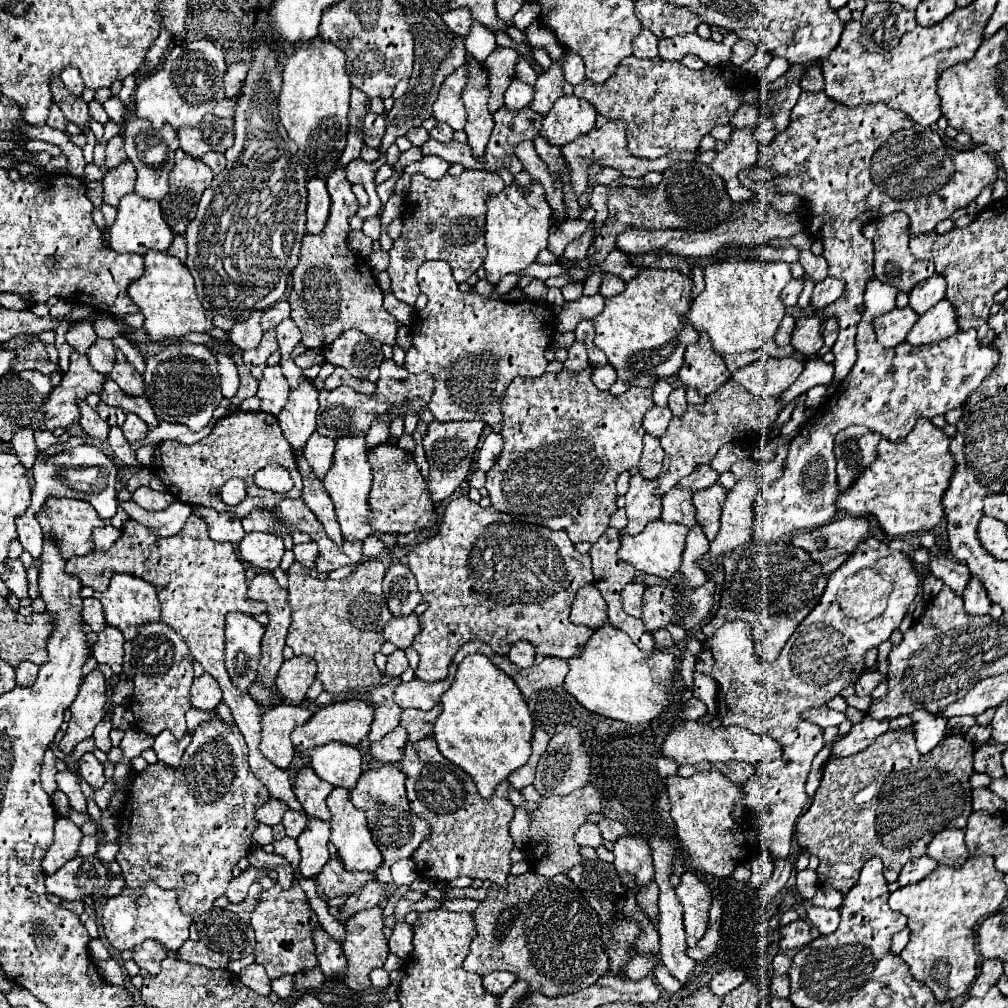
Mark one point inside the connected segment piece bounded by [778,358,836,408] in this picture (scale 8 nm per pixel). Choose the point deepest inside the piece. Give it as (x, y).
(819, 372)

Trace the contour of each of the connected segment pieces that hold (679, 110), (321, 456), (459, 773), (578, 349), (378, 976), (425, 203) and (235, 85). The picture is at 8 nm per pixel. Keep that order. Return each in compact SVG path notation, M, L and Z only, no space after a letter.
M628 56L604 84L584 80L574 86L574 94L592 102L596 112L604 118L626 124L628 152L632 156L660 158L674 150L696 150L700 138L708 134L712 126L728 124L730 116L742 104L762 104L770 110L776 134L782 134L788 128L790 112L802 92L802 76L808 68L820 66L822 58L792 64L790 70L774 82L762 82L758 76L738 76L734 82L726 82L722 68L706 66L702 70L690 70L682 62L666 62L662 58L640 60Z
M312 434L312 438L308 440L308 446L304 448L304 458L310 462L312 472L318 480L324 480L324 476L328 474L332 466L334 450L336 450L336 442L332 438Z
M432 736L418 742L406 742L400 770L406 774L406 792L412 812L430 824L428 838L412 854L418 874L426 880L438 882L470 876L506 886L510 874L510 852L514 848L510 822L516 810L508 798L510 782L500 782L492 798L482 798L472 776L444 758Z
M574 340L574 342L568 346L568 358L566 358L564 366L566 366L568 370L574 370L574 372L580 372L580 368L588 366L586 346L582 346L582 342Z
M376 968L370 974L370 982L374 988L388 988L390 986L390 972L386 972L384 968Z
M464 170L458 178L444 174L440 180L430 180L424 174L412 174L410 190L404 198L404 228L402 236L390 248L388 274L392 280L392 294L414 306L420 288L416 272L426 260L444 260L454 272L454 280L466 282L484 262L484 222L486 222L486 198L500 194L504 180L496 172Z
M234 62L234 64L228 66L228 72L224 76L224 92L226 92L228 98L238 96L242 92L248 70L250 70L248 62Z

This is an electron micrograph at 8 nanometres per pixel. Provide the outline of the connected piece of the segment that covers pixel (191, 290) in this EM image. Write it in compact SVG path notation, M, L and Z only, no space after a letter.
M148 252L144 256L144 266L144 276L132 282L128 294L140 306L140 312L146 316L144 330L150 334L152 340L184 336L190 332L210 332L210 328L214 328L212 312L200 304L194 280L188 268L178 258L172 258L166 252Z

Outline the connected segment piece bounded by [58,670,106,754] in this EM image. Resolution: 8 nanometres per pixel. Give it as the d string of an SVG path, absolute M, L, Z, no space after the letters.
M94 670L84 678L80 692L70 706L72 718L68 722L68 730L66 730L64 738L58 744L58 748L62 752L72 754L72 750L78 742L92 736L96 724L102 720L104 702L106 702L104 674L100 670Z

